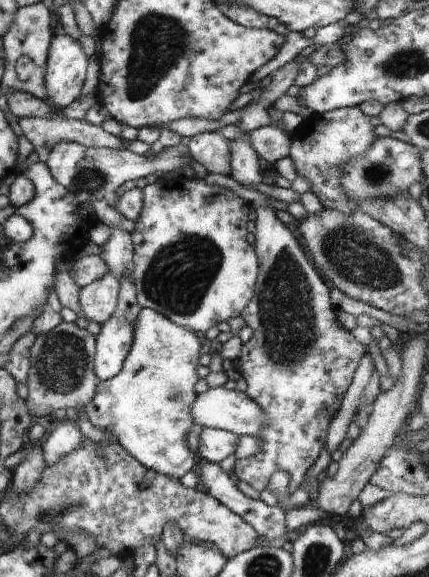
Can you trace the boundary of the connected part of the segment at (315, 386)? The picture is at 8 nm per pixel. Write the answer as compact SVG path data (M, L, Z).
M269 206L252 209L257 213L254 250L260 266L255 295L242 313L253 337L243 343L238 360L241 362L239 372L247 383L244 394L261 408L265 428L261 436L256 438L259 440L259 452L251 458L237 461L234 473L239 480L261 493L267 487L271 474L283 470L289 474L287 494L291 495L303 484L307 470L324 453L328 427L368 349L339 323L327 284L312 262L309 262L307 252L287 225L277 218L276 210Z

